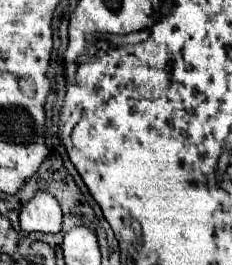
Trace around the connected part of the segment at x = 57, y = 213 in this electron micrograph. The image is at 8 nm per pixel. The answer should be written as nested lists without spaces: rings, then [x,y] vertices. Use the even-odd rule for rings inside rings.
[[[38,191],[32,201],[28,201],[20,211],[20,225],[26,233],[60,233],[62,231],[62,211],[58,201],[46,193]]]

